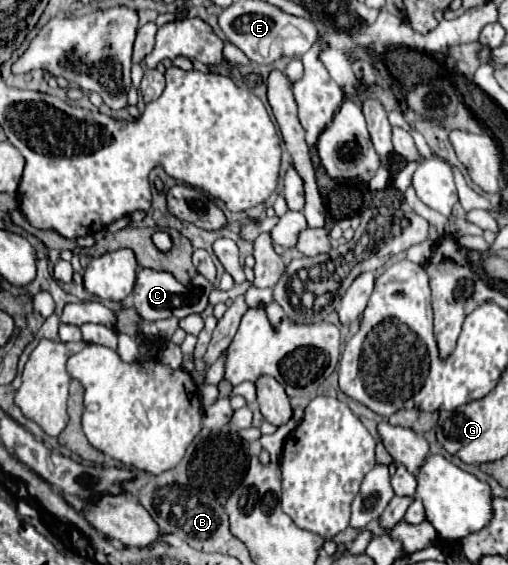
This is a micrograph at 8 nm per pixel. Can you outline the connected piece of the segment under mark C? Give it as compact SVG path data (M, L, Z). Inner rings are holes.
M139 267L137 279L135 279L135 289L133 289L133 307L145 321L159 321L159 319L169 319L169 317L183 319L187 315L201 313L207 307L207 297L211 293L211 289L213 289L211 283L199 273L193 277L191 287L185 287L171 273Z

